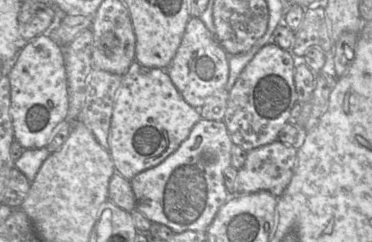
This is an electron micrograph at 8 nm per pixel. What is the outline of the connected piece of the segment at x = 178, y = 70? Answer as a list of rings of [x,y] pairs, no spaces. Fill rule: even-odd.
[[[190,17],[180,46],[165,69],[184,100],[200,109],[215,92],[225,88],[229,77],[229,54],[218,43],[199,17]]]

